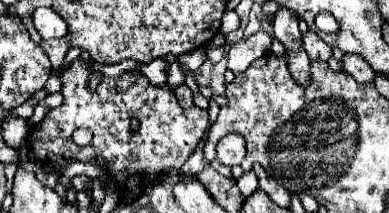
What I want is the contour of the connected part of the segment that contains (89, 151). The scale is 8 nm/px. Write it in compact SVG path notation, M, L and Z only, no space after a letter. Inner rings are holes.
M76 59L66 71L62 71L62 95L64 95L64 103L52 111L46 113L44 121L40 125L36 125L32 129L30 135L30 149L36 155L36 159L42 165L50 165L54 169L64 169L74 161L82 161L82 163L92 163L100 169L104 169L108 173L108 181L116 187L118 195L140 195L158 175L164 173L164 169L170 167L182 167L186 163L186 159L192 155L192 151L196 149L196 145L200 143L200 139L204 137L206 129L208 129L208 111L206 109L182 109L174 97L174 91L164 85L164 87L156 87L152 85L142 73L138 71L126 71L124 75L110 79L104 77L104 81L98 85L96 91L90 91L86 87L92 71L88 69L90 61L84 59ZM138 117L140 119L140 129L136 133L130 131L130 121ZM78 127L86 127L92 131L92 141L90 145L76 145L72 141L72 133Z

